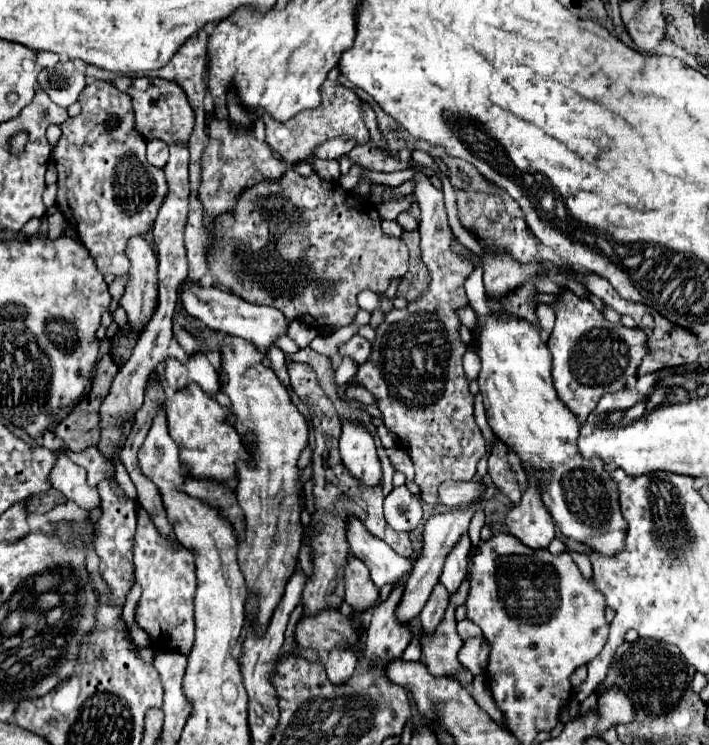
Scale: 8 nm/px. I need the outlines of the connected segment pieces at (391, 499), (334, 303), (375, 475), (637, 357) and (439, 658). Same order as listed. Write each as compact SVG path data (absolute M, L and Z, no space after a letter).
M404 483L394 487L392 493L384 499L384 516L392 529L410 532L416 529L423 517L422 503Z
M286 171L280 181L268 179L246 187L230 213L218 215L212 229L212 247L208 269L216 285L254 305L272 305L284 313L286 321L300 321L314 329L336 331L350 323L358 311L356 295L362 289L384 293L392 277L408 271L408 253L402 239L388 237L380 229L376 207L344 191L316 173L308 179L296 171Z
M360 421L342 423L340 457L354 477L366 481L368 485L380 481L382 469L380 469L374 437Z
M564 291L560 301L554 303L556 309L556 327L548 339L548 349L552 353L552 377L554 377L554 387L558 393L558 399L570 407L577 420L583 424L586 415L596 407L598 399L606 391L618 391L626 385L628 377L634 375L640 367L642 357L648 353L646 345L646 333L642 329L628 329L620 323L610 323L602 317L602 313L586 299L580 299L572 291Z
M448 607L442 623L434 631L432 637L422 637L422 653L426 667L432 675L444 675L444 677L454 677L466 667L458 661L458 651L462 649L464 641L456 633L456 617L454 617L456 607Z

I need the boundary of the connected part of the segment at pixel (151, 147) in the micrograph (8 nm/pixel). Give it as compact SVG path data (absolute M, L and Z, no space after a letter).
M162 139L148 141L148 161L156 167L164 167L168 161L168 145Z

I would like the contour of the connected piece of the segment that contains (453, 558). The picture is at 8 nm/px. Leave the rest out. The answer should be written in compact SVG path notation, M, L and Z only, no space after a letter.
M464 535L450 551L444 563L444 571L440 575L440 583L448 589L450 595L454 595L460 587L460 583L466 577L466 565L468 565L468 551L470 551L470 539Z

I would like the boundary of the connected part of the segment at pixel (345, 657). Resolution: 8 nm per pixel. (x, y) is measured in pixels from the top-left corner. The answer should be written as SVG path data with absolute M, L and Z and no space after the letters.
M334 649L334 651L330 651L328 659L324 661L328 681L332 685L346 683L346 679L350 679L352 673L354 673L356 663L358 663L358 655L356 655L354 649Z

